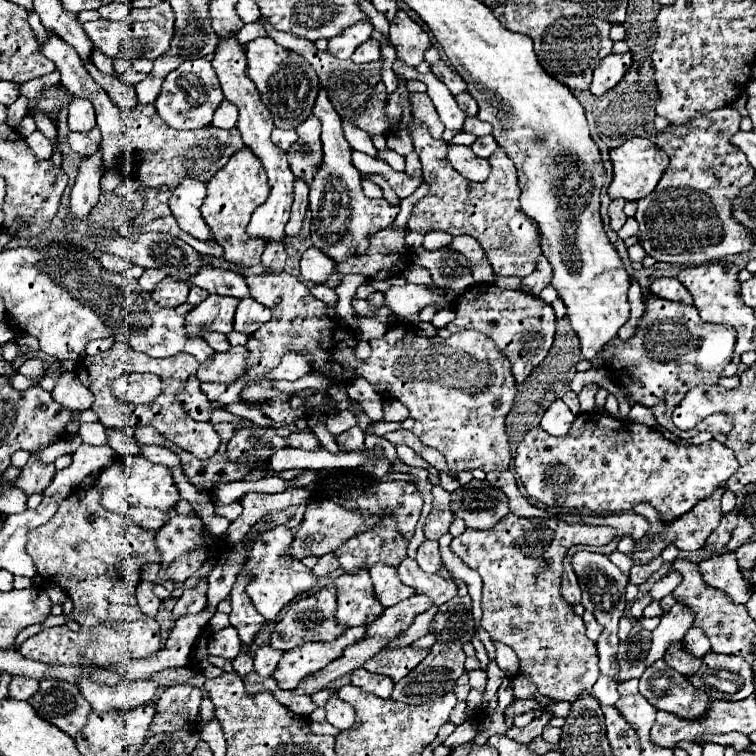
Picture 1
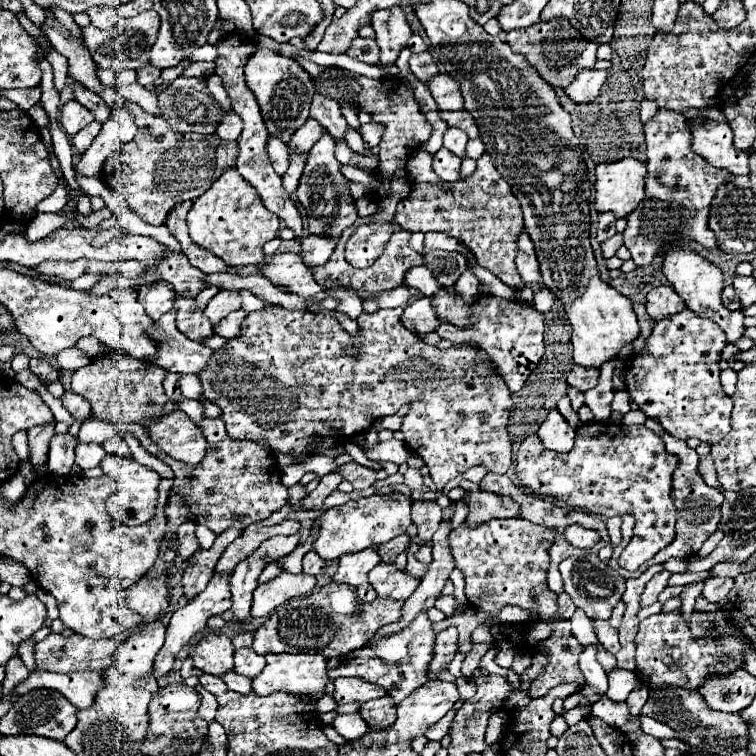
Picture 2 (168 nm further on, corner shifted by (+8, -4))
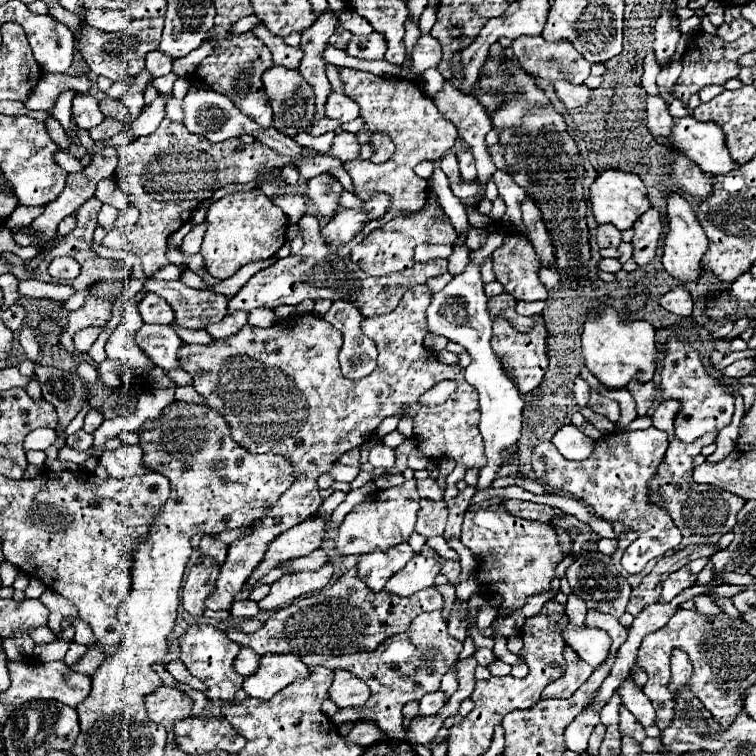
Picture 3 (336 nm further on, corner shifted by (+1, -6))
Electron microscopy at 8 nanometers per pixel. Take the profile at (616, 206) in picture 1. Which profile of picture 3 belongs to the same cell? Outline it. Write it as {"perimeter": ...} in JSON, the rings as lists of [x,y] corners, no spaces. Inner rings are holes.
{"perimeter":[[[598,226],[596,240],[598,240],[600,248],[608,248],[608,246],[618,248],[622,244],[622,234],[618,234],[618,230],[614,230],[614,226]]]}

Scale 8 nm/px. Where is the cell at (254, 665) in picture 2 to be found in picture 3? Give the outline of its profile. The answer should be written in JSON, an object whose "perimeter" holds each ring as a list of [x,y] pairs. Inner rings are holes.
{"perimeter":[[[240,648],[238,656],[234,660],[236,672],[242,676],[250,676],[250,674],[254,674],[254,670],[258,670],[258,666],[260,666],[260,656],[254,654],[254,650],[250,650],[250,648]]]}

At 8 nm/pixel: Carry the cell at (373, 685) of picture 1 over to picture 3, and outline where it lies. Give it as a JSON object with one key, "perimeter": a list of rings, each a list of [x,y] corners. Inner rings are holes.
{"perimeter":[[[334,670],[334,682],[328,688],[328,698],[338,708],[362,706],[362,702],[366,702],[366,698],[370,698],[370,688],[364,682],[360,682],[352,672]]]}

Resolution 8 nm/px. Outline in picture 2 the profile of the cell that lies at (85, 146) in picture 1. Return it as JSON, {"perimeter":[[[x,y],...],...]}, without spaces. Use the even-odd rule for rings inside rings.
{"perimeter":[[[91,122],[87,128],[79,130],[75,136],[71,136],[73,148],[75,148],[79,154],[83,154],[83,152],[91,146],[91,142],[93,142],[93,138],[99,134],[99,130],[101,130],[101,124],[99,124],[99,122]]]}

